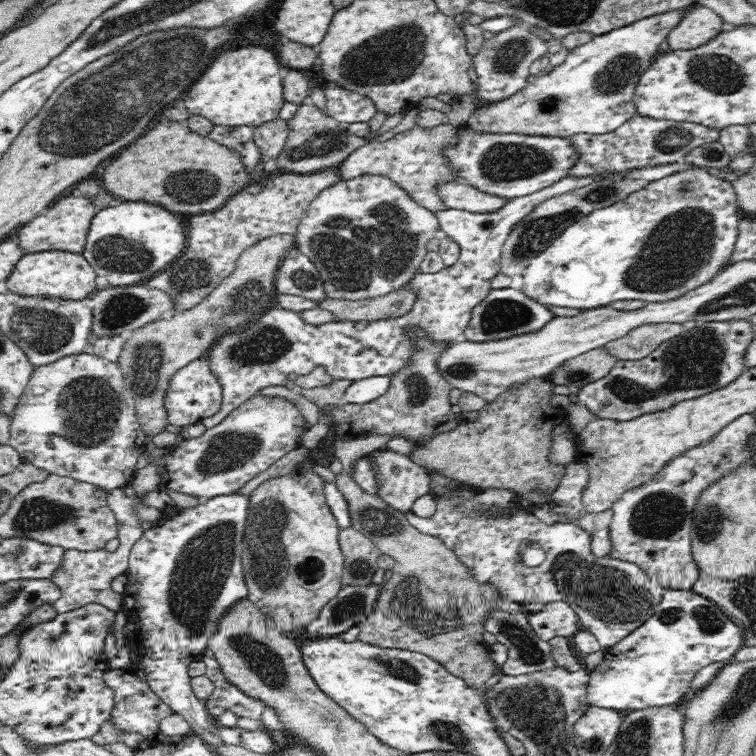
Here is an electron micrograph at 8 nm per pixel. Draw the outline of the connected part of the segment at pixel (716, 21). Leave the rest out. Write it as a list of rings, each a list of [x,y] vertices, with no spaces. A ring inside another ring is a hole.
[[[694,5],[666,36],[672,50],[692,50],[710,42],[727,28],[722,17],[706,6]]]

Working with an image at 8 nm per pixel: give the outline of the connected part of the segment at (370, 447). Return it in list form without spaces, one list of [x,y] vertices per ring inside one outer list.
[[[374,434],[374,436],[366,436],[360,438],[348,438],[337,440],[332,447],[333,456],[340,459],[343,470],[352,476],[354,465],[362,457],[366,457],[373,451],[386,450],[386,443],[392,439],[388,434]]]

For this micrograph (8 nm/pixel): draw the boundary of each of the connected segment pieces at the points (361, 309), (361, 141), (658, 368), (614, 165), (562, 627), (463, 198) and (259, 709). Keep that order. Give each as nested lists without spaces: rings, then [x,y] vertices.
[[[402,286],[396,292],[390,292],[386,296],[378,298],[366,298],[366,300],[331,300],[323,299],[318,306],[330,313],[336,322],[375,322],[392,316],[404,316],[408,314],[417,300],[417,292],[407,290]]]
[[[304,102],[298,105],[298,110],[294,114],[294,118],[290,118],[287,121],[288,129],[290,129],[288,140],[286,140],[282,152],[278,154],[278,158],[274,158],[278,166],[277,172],[311,175],[312,173],[324,171],[328,167],[340,166],[343,160],[346,160],[350,156],[350,153],[360,145],[364,145],[370,141],[385,141],[394,138],[395,134],[410,130],[410,128],[416,125],[416,116],[418,116],[418,113],[417,109],[406,112],[396,127],[378,137],[368,139],[367,137],[358,137],[354,133],[348,132],[348,130],[345,130],[344,123],[334,120],[323,109]]]
[[[750,320],[697,322],[690,331],[659,344],[646,358],[616,361],[604,378],[575,388],[578,404],[591,410],[596,418],[619,421],[672,408],[684,400],[720,390],[736,380],[745,369],[744,353],[752,340],[754,331]]]
[[[636,115],[622,126],[606,134],[574,134],[568,139],[578,151],[578,162],[570,170],[572,177],[600,175],[600,178],[620,179],[628,169],[682,163],[684,157],[696,147],[716,143],[720,129],[694,122],[676,122]]]
[[[549,602],[544,609],[529,615],[530,625],[540,639],[574,636],[581,628],[578,615],[569,603]]]
[[[466,182],[438,184],[438,193],[440,193],[442,203],[446,205],[446,208],[465,210],[476,214],[496,212],[502,206],[506,206],[509,201],[508,198],[478,190]]]
[[[206,649],[199,660],[206,663],[205,675],[214,683],[214,692],[204,701],[206,710],[212,717],[220,716],[226,710],[232,710],[236,716],[247,716],[259,720],[264,711],[264,701],[250,697],[234,686],[222,673],[222,667],[214,653]]]

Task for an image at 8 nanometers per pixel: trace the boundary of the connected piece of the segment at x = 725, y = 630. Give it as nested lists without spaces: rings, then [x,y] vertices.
[[[665,589],[657,611],[646,624],[638,626],[612,648],[600,651],[599,657],[591,664],[587,699],[591,706],[623,713],[652,706],[677,706],[680,698],[690,691],[690,681],[701,668],[716,662],[731,662],[744,642],[743,628],[732,622],[716,602],[694,590]]]

